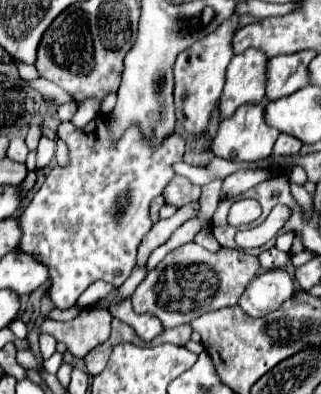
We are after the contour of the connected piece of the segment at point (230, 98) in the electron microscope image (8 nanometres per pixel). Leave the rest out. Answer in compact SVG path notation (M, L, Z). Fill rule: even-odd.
M247 48L247 52L233 56L233 60L227 68L227 82L225 82L221 102L219 102L221 118L231 116L245 102L263 100L265 98L265 82L267 82L267 56L263 56L263 52L259 52L257 48Z

